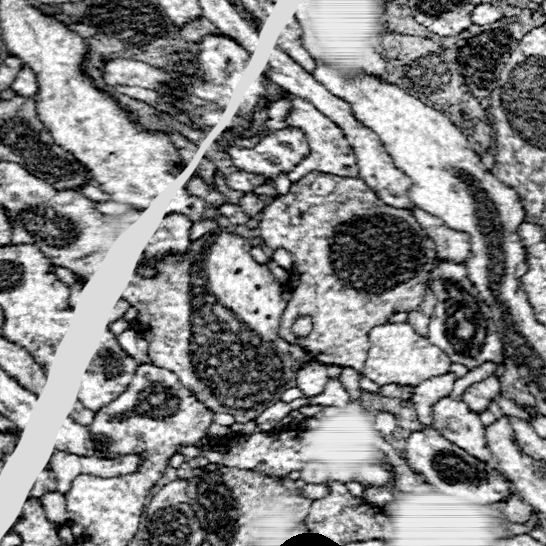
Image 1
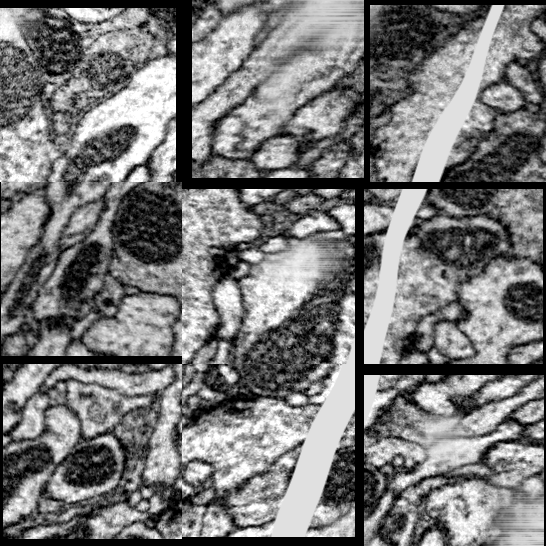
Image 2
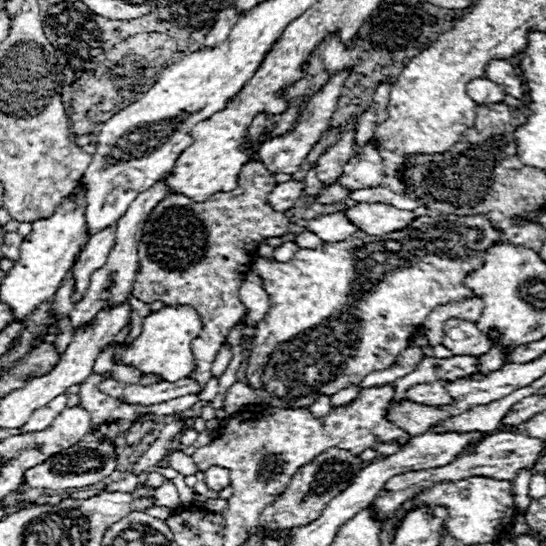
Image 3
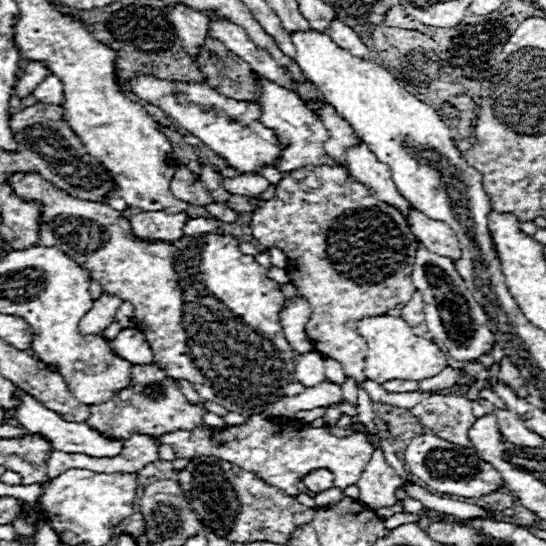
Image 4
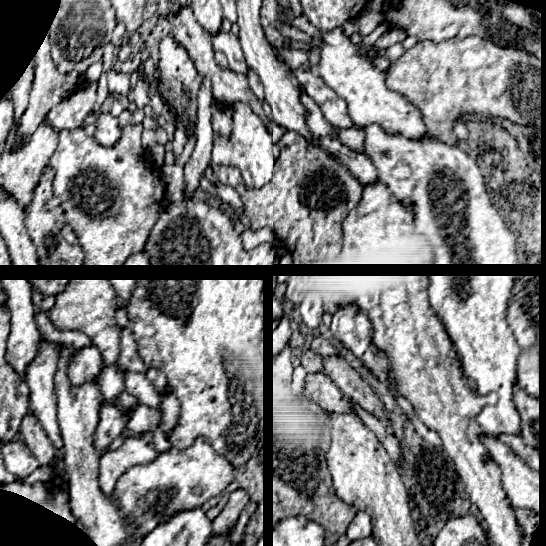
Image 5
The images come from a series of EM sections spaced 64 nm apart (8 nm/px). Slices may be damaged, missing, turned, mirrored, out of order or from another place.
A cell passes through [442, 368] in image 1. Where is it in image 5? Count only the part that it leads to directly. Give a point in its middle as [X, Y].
[251, 150]

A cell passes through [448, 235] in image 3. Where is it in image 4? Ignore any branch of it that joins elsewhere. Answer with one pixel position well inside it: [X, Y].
[211, 316]

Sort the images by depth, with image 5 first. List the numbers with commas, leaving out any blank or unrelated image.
5, 3, 2, 4, 1

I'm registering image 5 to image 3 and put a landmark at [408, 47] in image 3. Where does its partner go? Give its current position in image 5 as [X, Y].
[413, 482]

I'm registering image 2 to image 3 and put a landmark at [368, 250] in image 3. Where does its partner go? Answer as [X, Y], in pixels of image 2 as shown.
[341, 248]

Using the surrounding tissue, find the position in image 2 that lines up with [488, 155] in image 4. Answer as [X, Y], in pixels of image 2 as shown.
[38, 150]

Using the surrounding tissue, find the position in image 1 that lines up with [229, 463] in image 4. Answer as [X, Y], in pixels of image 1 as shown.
[229, 467]

